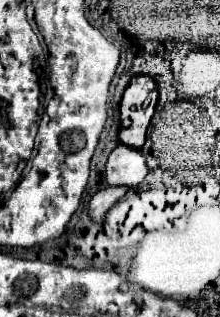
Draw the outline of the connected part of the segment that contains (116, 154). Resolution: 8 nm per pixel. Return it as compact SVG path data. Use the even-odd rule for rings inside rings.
M119 143L111 151L109 161L107 161L107 183L109 185L135 187L145 179L145 175L147 175L147 165L139 149Z

